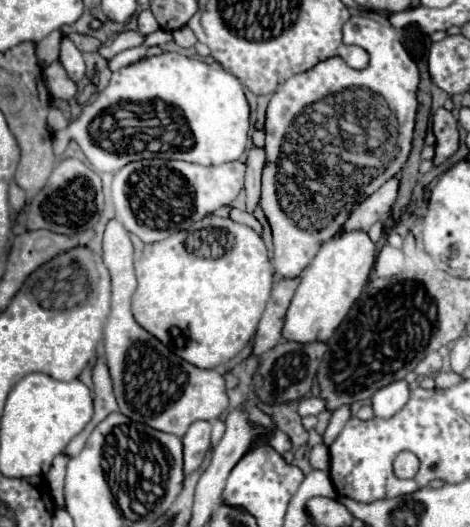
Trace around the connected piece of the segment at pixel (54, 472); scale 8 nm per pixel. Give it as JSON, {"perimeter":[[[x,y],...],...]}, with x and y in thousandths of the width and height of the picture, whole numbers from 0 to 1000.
{"perimeter":[[[126,861],[117,873],[113,873],[113,884],[100,899],[100,918],[113,934],[113,945],[117,945],[117,956],[121,964],[134,964],[134,907],[138,907],[138,880],[143,880],[147,865],[143,861]]]}

